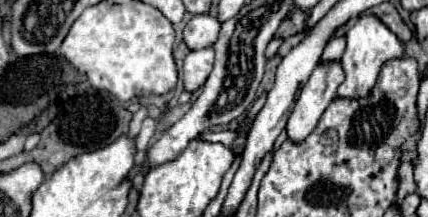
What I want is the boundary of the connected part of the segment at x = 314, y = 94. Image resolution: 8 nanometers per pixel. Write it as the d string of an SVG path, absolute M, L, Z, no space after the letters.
M320 61L308 83L302 87L294 111L288 119L286 131L294 143L304 141L316 127L320 115L336 97L336 89L344 81L340 61Z

